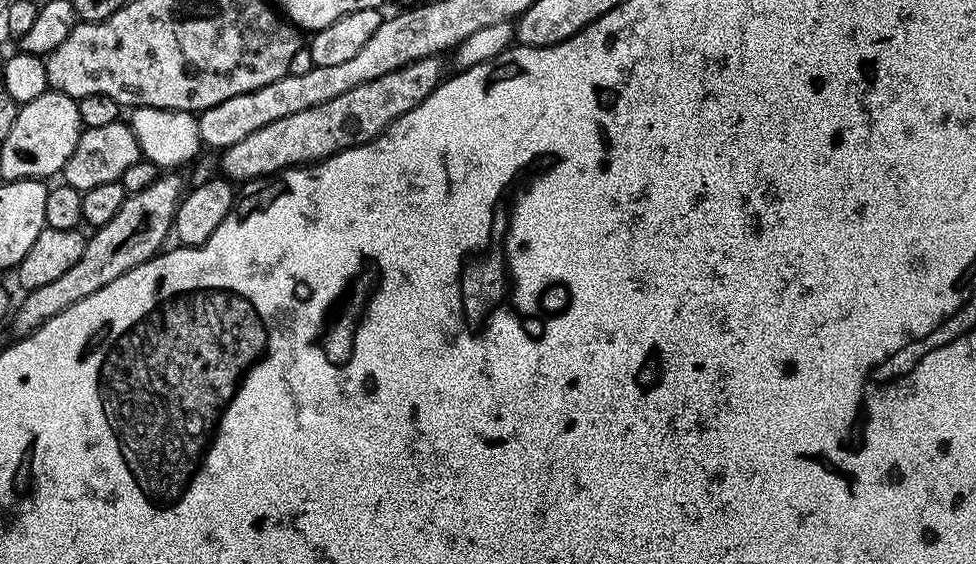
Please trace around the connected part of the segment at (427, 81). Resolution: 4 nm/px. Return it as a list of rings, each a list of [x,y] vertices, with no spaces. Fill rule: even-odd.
[[[440,56],[422,58],[418,62],[410,62],[398,70],[390,70],[390,74],[382,74],[382,78],[374,78],[374,82],[362,82],[362,86],[354,86],[354,90],[346,90],[346,94],[338,94],[338,98],[330,98],[330,102],[322,102],[322,106],[310,106],[310,110],[298,110],[298,114],[289,114],[287,118],[278,118],[278,122],[270,122],[270,126],[262,126],[262,130],[254,130],[242,138],[242,142],[234,142],[234,146],[223,149],[219,153],[220,168],[229,181],[251,182],[265,176],[275,176],[287,168],[298,168],[309,164],[319,164],[321,160],[330,158],[347,148],[362,146],[383,132],[402,114],[414,110],[445,79],[443,59]]]

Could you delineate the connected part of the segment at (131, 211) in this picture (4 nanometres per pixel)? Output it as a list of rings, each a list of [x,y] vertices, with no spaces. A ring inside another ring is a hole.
[[[161,174],[146,190],[138,190],[125,195],[122,202],[122,210],[106,222],[106,226],[95,229],[87,237],[82,258],[78,258],[75,266],[70,266],[62,278],[57,278],[55,282],[50,282],[47,286],[38,286],[38,290],[24,292],[24,301],[20,305],[15,305],[10,316],[13,337],[19,338],[29,336],[34,330],[38,330],[50,318],[62,314],[74,302],[82,302],[82,298],[90,298],[102,286],[110,286],[114,278],[122,278],[134,266],[152,259],[165,247],[164,239],[170,236],[174,228],[176,218],[176,208],[186,191],[186,183],[180,174]]]

